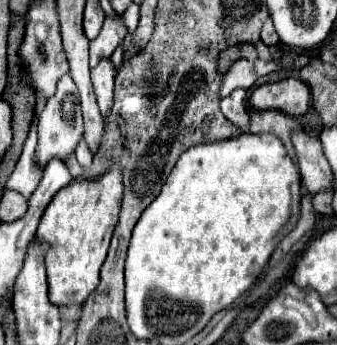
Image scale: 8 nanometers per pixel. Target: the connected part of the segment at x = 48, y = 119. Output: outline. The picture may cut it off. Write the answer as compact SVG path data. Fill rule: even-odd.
M65 74L57 84L57 94L47 100L43 110L37 116L39 120L39 146L35 152L35 162L45 168L53 158L67 162L67 158L75 152L81 136L83 136L83 118L79 106L79 90L69 74Z

